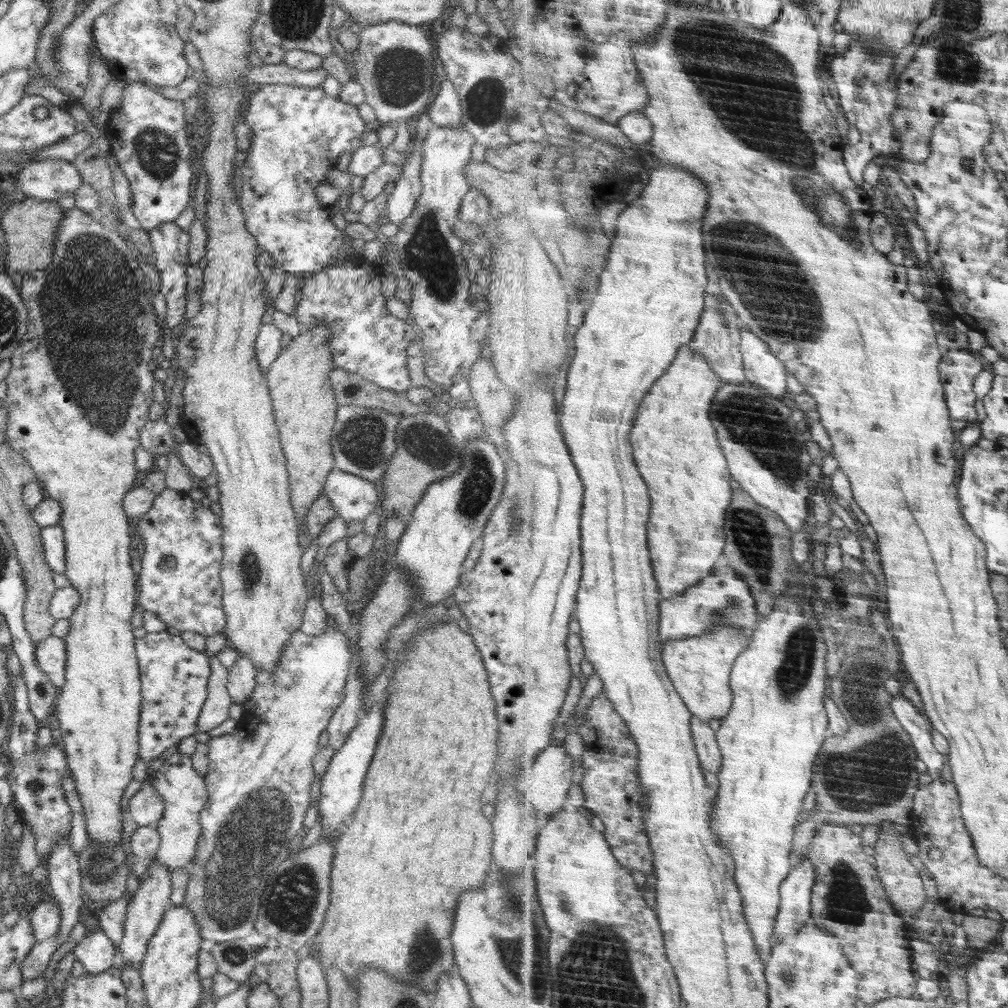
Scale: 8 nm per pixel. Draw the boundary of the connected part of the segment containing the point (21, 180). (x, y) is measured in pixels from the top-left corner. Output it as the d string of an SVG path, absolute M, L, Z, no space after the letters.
M56 158L32 160L17 169L15 185L27 198L52 201L62 196L74 195L83 183L72 161Z

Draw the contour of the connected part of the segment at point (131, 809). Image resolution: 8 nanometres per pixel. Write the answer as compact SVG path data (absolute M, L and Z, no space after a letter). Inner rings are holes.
M142 783L140 789L128 801L128 812L138 826L155 825L164 812L164 799L153 783Z

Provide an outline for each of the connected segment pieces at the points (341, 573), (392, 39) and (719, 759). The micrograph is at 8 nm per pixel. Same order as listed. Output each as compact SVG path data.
M338 540L328 547L328 552L323 558L323 563L328 571L328 574L333 578L336 588L347 595L348 584L348 572L350 565L356 562L357 559L350 558L348 555L348 540Z
M397 21L362 26L358 33L360 45L355 51L355 80L362 86L368 103L376 113L380 123L395 125L397 121L405 121L425 113L439 90L441 68L432 35L424 34L426 26L408 25Z
M695 716L693 732L703 768L719 775L720 771L723 770L724 756L721 746L718 746L717 730L712 728L710 722Z

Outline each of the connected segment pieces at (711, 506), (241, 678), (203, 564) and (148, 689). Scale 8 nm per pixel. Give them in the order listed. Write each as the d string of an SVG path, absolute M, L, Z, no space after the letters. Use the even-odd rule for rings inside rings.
M685 345L679 352L679 358L677 358L675 363L668 369L667 374L655 384L655 387L648 393L647 398L643 400L643 406L641 406L639 410L639 418L637 418L631 434L631 441L635 448L634 458L636 458L636 464L638 464L638 470L640 470L642 478L644 478L646 484L648 484L650 498L652 498L650 522L648 522L647 526L648 535L650 535L650 544L652 544L655 575L659 581L663 600L682 596L688 589L695 587L702 578L708 578L708 576L712 575L716 564L718 564L718 560L720 560L720 556L724 554L724 548L726 548L726 534L722 532L722 528L726 526L726 512L728 512L728 508L730 508L730 504L732 504L732 500L735 498L736 490L732 490L732 472L728 470L726 454L724 454L724 450L722 450L722 444L718 442L718 432L716 432L716 428L714 428L714 424L712 424L712 418L710 418L710 410L712 410L715 396L725 384L726 382L716 374L716 371L711 367L711 364L701 352L697 352L695 348L689 345Z
M240 655L227 669L227 691L232 703L244 705L249 700L256 684L256 675L254 663L246 655Z
M166 488L155 496L148 512L136 525L136 534L142 540L144 553L141 556L141 570L137 574L137 607L152 612L169 628L212 636L223 632L226 615L223 612L223 588L220 571L223 557L222 520L202 503L192 501L189 494Z
M167 631L147 633L146 636L141 638L135 638L135 653L139 664L139 677L141 680L141 711L140 722L138 725L138 745L140 745L140 752L137 753L139 760L142 762L156 762L156 759L166 751L166 749L179 745L183 738L192 737L197 732L197 720L204 704L207 699L207 682L211 673L211 666L209 665L209 658L206 652L200 652L196 649L190 648L187 644L184 644L181 636L176 636L168 633Z

